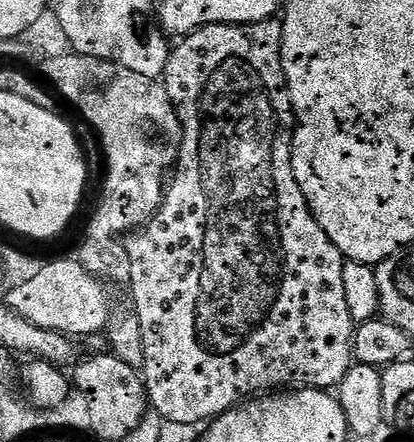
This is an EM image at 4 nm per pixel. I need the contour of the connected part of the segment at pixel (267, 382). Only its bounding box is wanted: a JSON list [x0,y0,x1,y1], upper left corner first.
[123,18,358,425]

